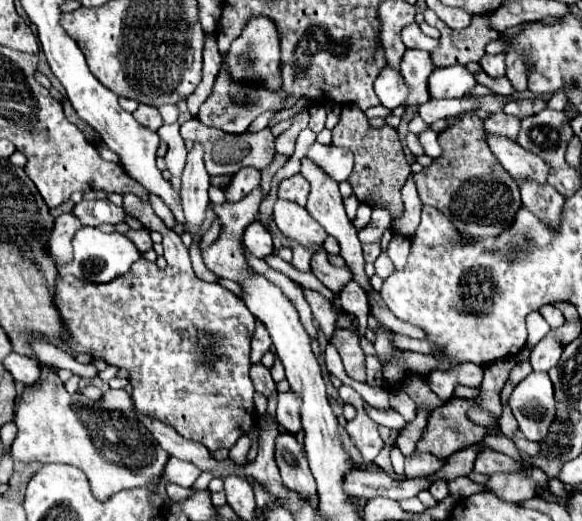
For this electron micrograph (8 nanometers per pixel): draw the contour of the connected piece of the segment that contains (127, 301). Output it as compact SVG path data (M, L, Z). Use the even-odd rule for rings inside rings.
M162 227L158 233L164 237L164 257L168 263L164 271L142 257L132 263L132 269L124 273L124 277L116 277L116 281L108 285L80 281L68 275L56 277L54 305L60 311L62 325L66 325L64 341L74 353L88 353L94 359L104 359L108 365L126 369L130 375L132 399L140 413L160 419L174 427L184 439L198 441L210 451L220 447L230 449L238 435L246 435L254 429L256 421L252 403L254 387L248 377L256 319L232 291L218 283L200 281L194 275L190 253L174 231Z

